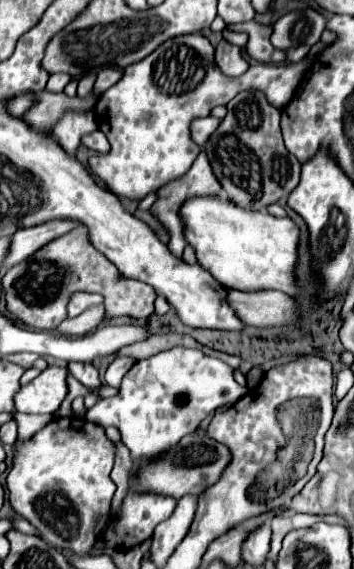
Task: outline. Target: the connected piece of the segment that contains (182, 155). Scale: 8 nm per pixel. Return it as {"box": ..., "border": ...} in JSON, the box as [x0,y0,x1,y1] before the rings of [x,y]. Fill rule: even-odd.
{"box":[89,33,309,201],"border":[[[201,33],[167,39],[143,61],[125,67],[123,77],[97,99],[93,109],[97,127],[107,135],[111,151],[91,157],[89,169],[105,181],[113,195],[141,201],[147,193],[183,177],[201,151],[191,139],[193,119],[209,117],[213,107],[229,103],[245,89],[263,89],[273,107],[285,107],[309,67],[309,59],[285,65],[253,65],[239,79],[227,79],[215,67],[213,53],[213,45]]]}

